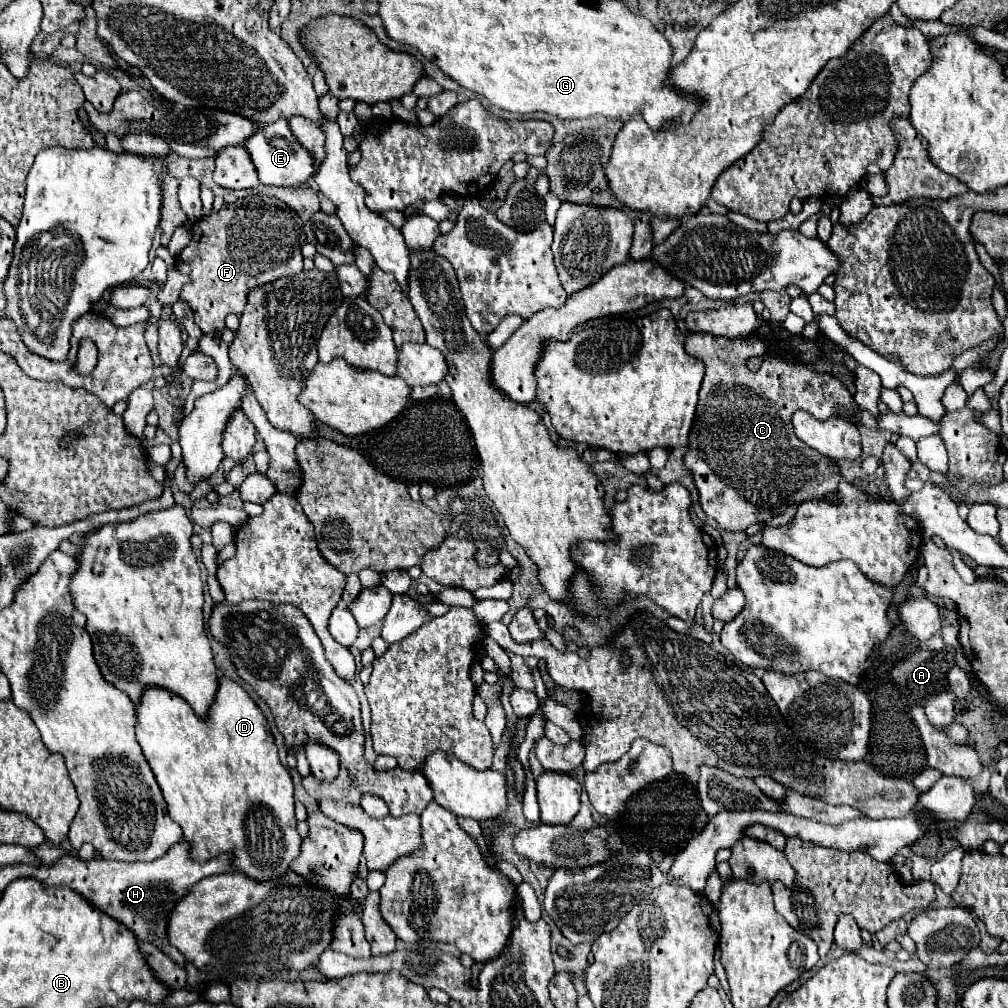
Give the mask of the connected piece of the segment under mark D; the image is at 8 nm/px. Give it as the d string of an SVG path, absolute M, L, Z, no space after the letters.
M221 676L209 720L201 720L177 694L163 688L145 690L137 706L137 742L163 792L169 816L183 828L183 840L191 842L189 852L193 862L207 862L229 852L235 854L231 860L233 870L257 882L285 876L289 864L301 852L301 836L295 828L293 780L289 770L279 762L263 712L237 682Z

